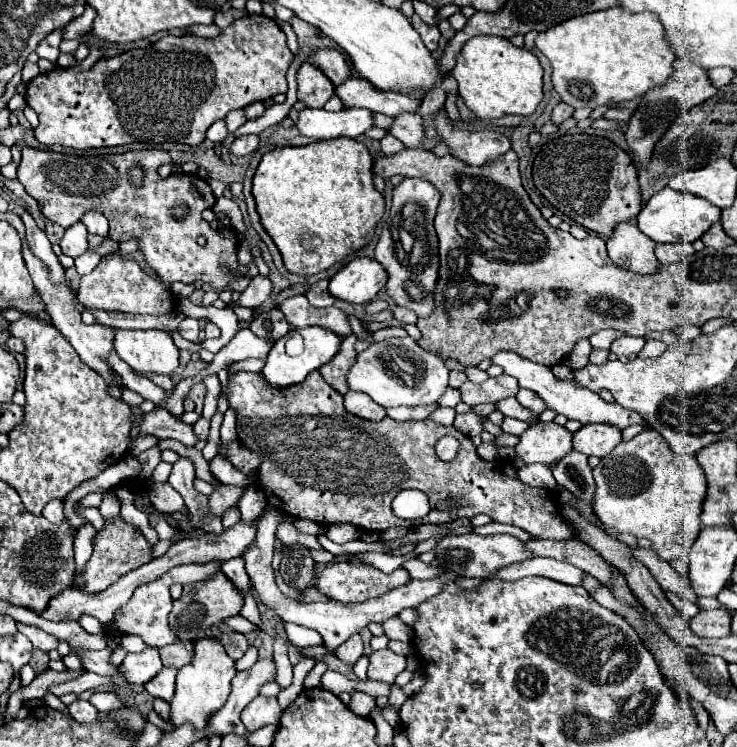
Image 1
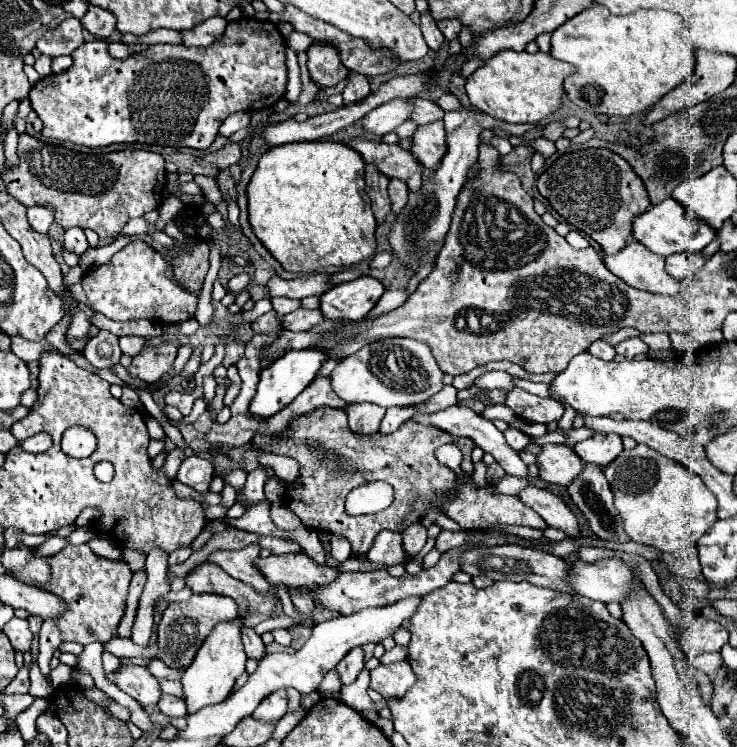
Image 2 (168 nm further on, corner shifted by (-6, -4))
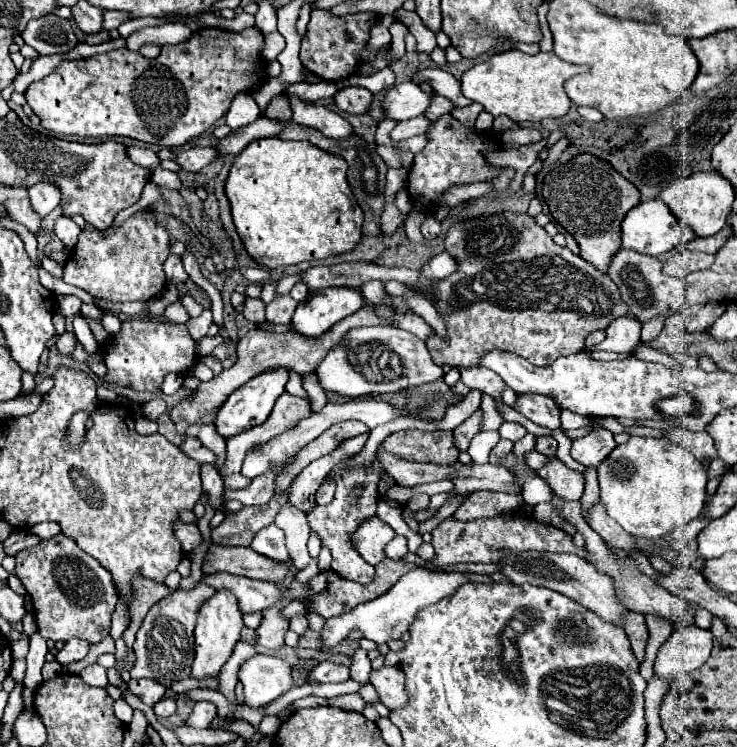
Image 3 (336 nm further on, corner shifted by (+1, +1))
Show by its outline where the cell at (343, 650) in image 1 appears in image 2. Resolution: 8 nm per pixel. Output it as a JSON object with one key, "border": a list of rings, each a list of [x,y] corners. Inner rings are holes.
{"border":[[[362,647],[352,649],[338,665],[336,665],[336,673],[340,677],[342,685],[350,685],[356,681],[358,673],[364,669],[364,651]]]}

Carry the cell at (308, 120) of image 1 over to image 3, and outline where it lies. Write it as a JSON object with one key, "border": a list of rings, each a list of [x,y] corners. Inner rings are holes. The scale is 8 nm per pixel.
{"border":[[[403,82],[395,84],[387,90],[387,96],[383,98],[383,114],[387,120],[409,120],[427,110],[431,102],[431,96],[425,94],[419,84],[415,82]]]}

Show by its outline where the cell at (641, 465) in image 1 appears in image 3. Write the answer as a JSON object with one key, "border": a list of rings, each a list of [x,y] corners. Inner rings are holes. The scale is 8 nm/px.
{"border":[[[629,438],[627,444],[615,446],[613,452],[599,464],[599,486],[601,486],[601,500],[607,506],[607,514],[621,524],[621,528],[637,538],[659,540],[661,536],[669,534],[671,530],[689,524],[697,518],[705,504],[705,486],[707,486],[707,472],[693,458],[689,450],[679,444],[673,444],[667,438]]]}

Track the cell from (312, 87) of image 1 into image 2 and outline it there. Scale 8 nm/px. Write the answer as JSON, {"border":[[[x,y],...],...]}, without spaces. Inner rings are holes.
{"border":[[[312,43],[308,49],[310,77],[322,87],[334,87],[350,73],[342,61],[340,51],[332,43]]]}

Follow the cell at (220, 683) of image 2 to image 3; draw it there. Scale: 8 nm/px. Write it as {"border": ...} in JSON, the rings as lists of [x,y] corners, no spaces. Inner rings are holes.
{"border":[[[219,590],[215,592],[213,598],[209,598],[201,610],[199,610],[199,618],[197,618],[197,626],[195,626],[195,660],[191,666],[191,674],[189,678],[215,678],[221,670],[221,666],[229,660],[235,644],[239,642],[239,632],[243,628],[243,614],[237,606],[237,600],[233,594],[229,594],[227,590]]]}

